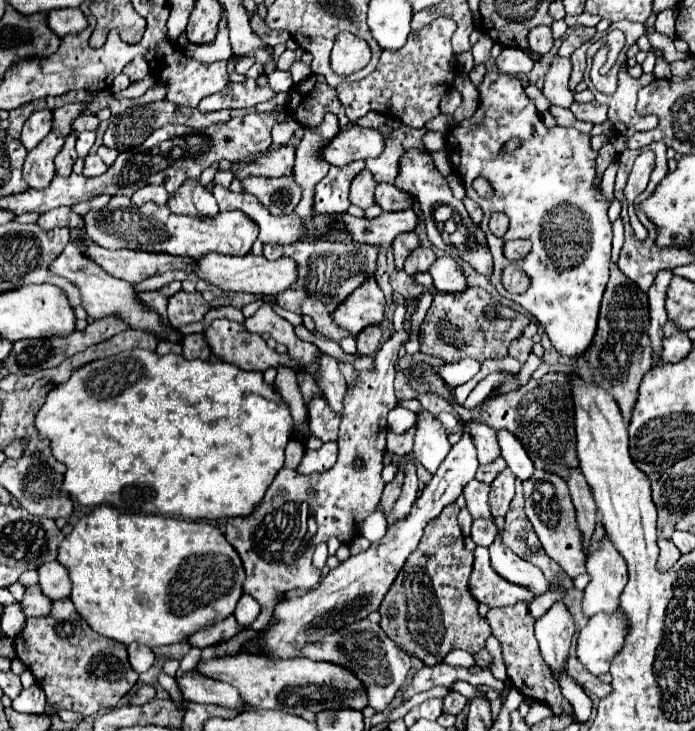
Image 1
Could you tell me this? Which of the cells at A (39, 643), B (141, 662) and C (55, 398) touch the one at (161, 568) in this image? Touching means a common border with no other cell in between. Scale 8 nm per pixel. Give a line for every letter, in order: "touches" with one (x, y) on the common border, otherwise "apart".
A: touches (91, 626)
B: touches (140, 643)
C: touches (133, 513)

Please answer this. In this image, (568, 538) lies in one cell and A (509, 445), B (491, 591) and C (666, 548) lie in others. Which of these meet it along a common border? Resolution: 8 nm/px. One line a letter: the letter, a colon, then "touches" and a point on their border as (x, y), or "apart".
A: touches (531, 475)
B: apart
C: apart

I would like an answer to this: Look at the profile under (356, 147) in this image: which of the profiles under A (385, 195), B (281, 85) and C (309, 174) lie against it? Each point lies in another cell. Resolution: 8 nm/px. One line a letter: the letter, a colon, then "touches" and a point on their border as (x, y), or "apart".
A: apart
B: apart
C: touches (324, 148)

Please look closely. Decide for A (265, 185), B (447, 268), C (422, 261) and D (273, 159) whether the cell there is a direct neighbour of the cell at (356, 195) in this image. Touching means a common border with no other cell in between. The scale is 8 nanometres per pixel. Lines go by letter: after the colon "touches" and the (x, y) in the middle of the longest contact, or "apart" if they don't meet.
A: apart
B: apart
C: apart
D: apart

